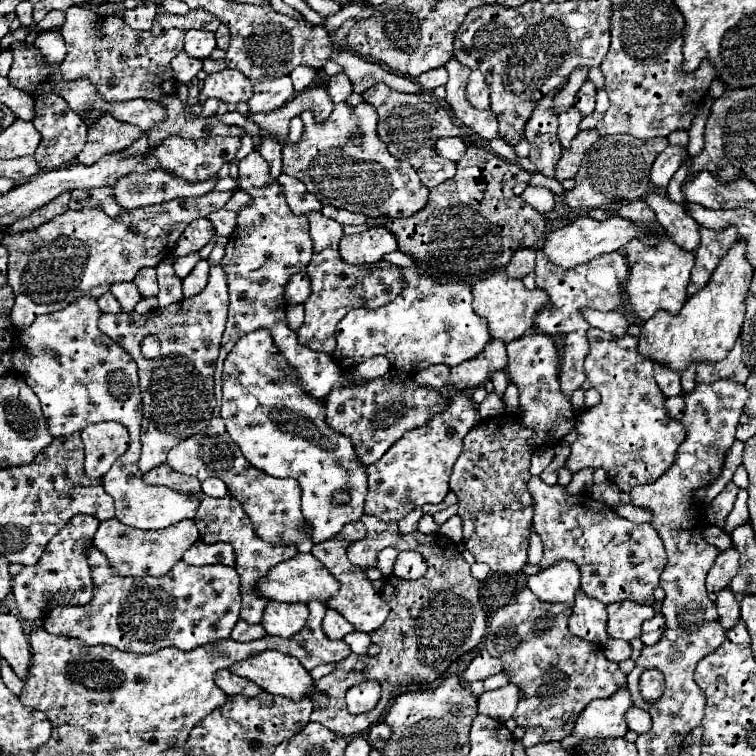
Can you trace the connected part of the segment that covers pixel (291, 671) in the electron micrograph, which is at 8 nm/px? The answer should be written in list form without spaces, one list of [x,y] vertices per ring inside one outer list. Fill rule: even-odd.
[[[276,650],[250,656],[242,662],[236,662],[228,670],[236,676],[252,680],[268,694],[280,694],[296,702],[306,696],[308,688],[314,682],[308,670],[304,670],[296,658],[284,656]]]

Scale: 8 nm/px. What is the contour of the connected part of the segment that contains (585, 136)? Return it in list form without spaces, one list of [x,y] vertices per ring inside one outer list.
[[[584,130],[578,132],[576,138],[572,140],[568,150],[562,150],[562,158],[556,164],[556,178],[558,180],[566,180],[566,178],[574,178],[574,174],[580,168],[580,162],[586,154],[586,150],[600,138],[598,130]]]

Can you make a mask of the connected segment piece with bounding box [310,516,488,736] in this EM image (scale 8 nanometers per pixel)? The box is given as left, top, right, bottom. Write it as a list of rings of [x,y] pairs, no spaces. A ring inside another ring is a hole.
[[[362,516],[362,522],[366,524],[366,538],[354,542],[348,548],[348,558],[354,564],[362,568],[374,566],[376,554],[382,548],[392,546],[396,550],[420,552],[428,562],[428,572],[420,580],[400,580],[396,576],[390,576],[384,582],[380,596],[388,602],[390,616],[376,632],[370,634],[372,642],[380,644],[380,654],[376,658],[350,656],[352,660],[340,660],[332,674],[314,682],[312,692],[326,694],[328,704],[326,708],[314,704],[310,722],[320,722],[340,736],[360,734],[368,730],[368,726],[374,726],[378,718],[388,710],[388,702],[398,694],[398,688],[412,682],[432,684],[436,678],[446,674],[452,662],[482,642],[488,626],[488,616],[480,604],[480,582],[472,578],[470,566],[462,560],[462,554],[456,550],[456,544],[450,542],[450,538],[444,538],[440,532],[426,536],[418,530],[412,534],[400,534],[396,522],[382,522],[374,516]],[[370,678],[378,680],[382,686],[382,700],[378,704],[378,710],[354,716],[346,710],[344,696],[354,684]]]

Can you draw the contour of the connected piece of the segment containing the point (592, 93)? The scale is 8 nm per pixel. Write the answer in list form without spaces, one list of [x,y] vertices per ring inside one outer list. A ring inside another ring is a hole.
[[[586,78],[576,94],[574,106],[582,112],[582,116],[588,116],[590,112],[594,112],[594,104],[596,104],[596,86]]]

